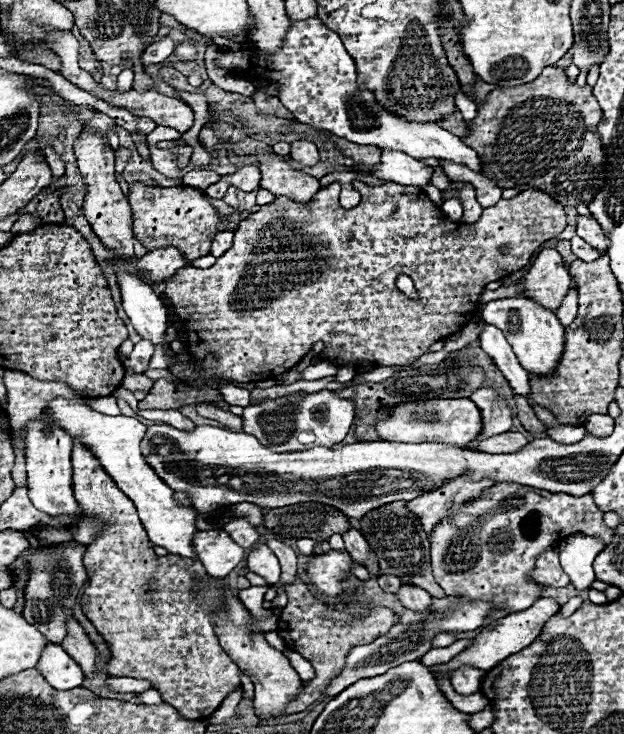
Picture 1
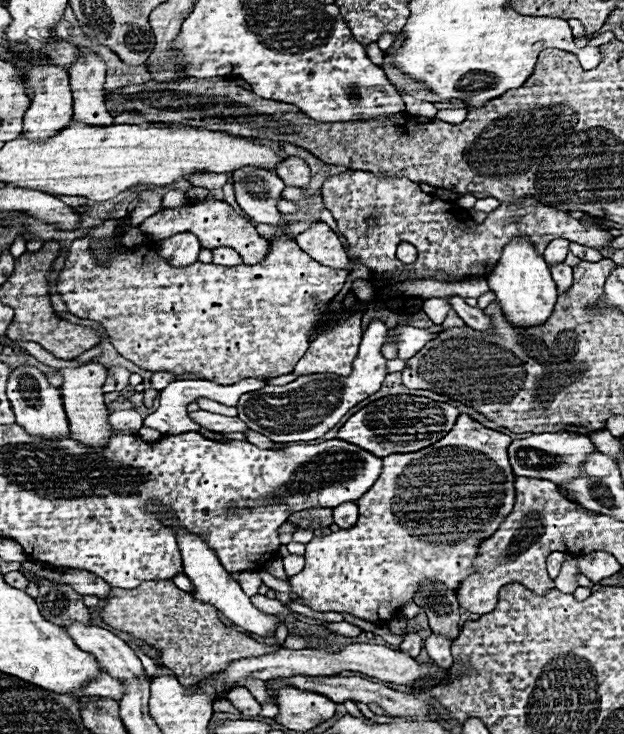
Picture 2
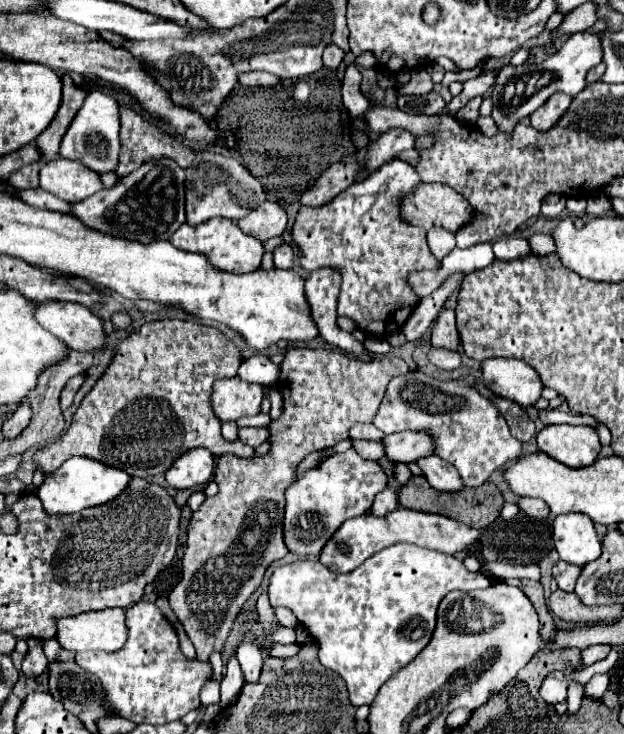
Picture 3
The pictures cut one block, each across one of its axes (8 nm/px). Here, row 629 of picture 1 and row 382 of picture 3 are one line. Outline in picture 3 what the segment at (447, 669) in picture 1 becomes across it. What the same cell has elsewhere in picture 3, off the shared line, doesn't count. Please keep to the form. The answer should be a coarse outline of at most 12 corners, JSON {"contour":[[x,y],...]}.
{"contour":[[510,358],[482,362],[484,384],[522,408],[542,398],[538,372]]}

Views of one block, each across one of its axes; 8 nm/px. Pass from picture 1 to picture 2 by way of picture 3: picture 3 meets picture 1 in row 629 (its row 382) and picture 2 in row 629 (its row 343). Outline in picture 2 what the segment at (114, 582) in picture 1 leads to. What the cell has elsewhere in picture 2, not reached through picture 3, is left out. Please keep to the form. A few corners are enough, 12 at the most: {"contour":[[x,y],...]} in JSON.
{"contour":[[172,580],[112,588],[100,616],[180,684],[280,648],[224,626]]}

